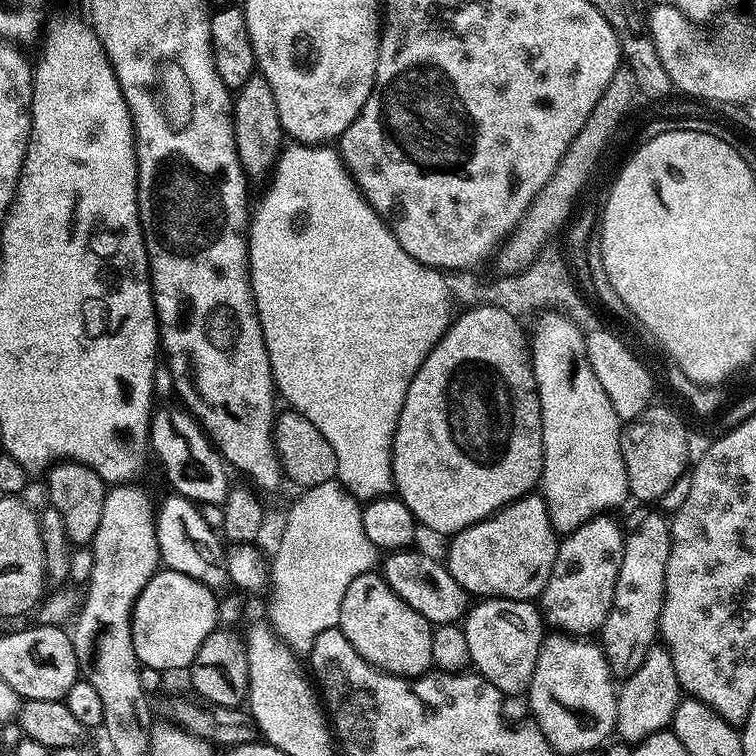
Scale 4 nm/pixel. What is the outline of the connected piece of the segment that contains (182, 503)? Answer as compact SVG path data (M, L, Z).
M168 494L164 505L161 503L156 513L156 533L160 559L167 571L186 574L213 590L219 589L219 584L229 583L225 545L217 529L206 524L199 507L193 501L179 494Z

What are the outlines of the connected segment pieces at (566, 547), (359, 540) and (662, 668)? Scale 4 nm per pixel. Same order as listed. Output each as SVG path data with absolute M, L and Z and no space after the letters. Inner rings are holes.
M612 518L587 520L576 531L559 541L550 578L538 597L540 614L549 629L573 638L588 638L599 633L614 602L618 570L622 570L625 529Z
M339 480L322 482L322 486L305 488L300 497L292 504L288 517L284 520L284 537L276 548L276 557L270 566L270 586L272 593L268 596L268 620L272 632L276 634L297 654L307 654L314 646L314 638L322 634L322 630L330 630L340 623L342 598L346 598L346 590L354 578L363 572L371 572L381 563L381 549L366 538L366 530L362 527L362 504L350 495Z
M653 646L646 654L642 666L638 666L638 670L634 670L634 674L630 674L619 685L616 694L615 735L624 744L635 746L650 738L650 734L665 731L671 725L681 699L680 683L674 674L674 664L668 651L662 646Z

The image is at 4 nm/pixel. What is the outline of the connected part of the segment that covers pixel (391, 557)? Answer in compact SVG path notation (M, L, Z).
M396 550L385 555L382 560L382 575L402 602L409 604L422 614L429 624L454 624L463 621L470 607L468 593L455 578L449 574L447 567L432 556L413 550Z

